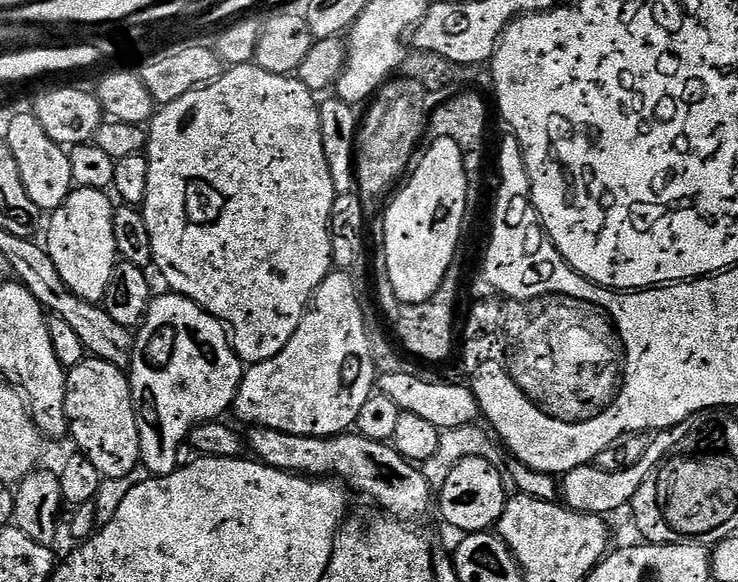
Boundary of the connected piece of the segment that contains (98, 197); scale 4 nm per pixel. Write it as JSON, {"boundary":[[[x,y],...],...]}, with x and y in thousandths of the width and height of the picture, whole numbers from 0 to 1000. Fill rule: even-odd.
{"boundary":[[[103,323],[89,340],[89,347],[84,347],[84,354],[79,354],[76,363],[69,366],[66,378],[70,380],[66,385],[64,380],[62,385],[62,399],[65,392],[65,416],[62,414],[65,436],[72,445],[73,457],[83,471],[85,485],[108,514],[126,519],[140,517],[160,452],[157,418],[154,416],[154,375],[152,373],[154,349],[152,351],[150,342],[153,344],[153,338],[146,330]]]}

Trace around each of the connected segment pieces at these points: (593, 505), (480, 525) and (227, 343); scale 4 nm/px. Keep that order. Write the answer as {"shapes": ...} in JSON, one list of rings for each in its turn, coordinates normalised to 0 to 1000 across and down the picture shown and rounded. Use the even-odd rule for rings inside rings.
{"shapes":[[[[924,727],[912,735],[901,735],[898,742],[888,744],[883,749],[881,766],[875,773],[875,782],[866,794],[859,794],[859,801],[854,801],[854,808],[828,811],[808,802],[806,796],[799,796],[763,813],[756,832],[756,845],[763,864],[774,873],[776,880],[791,880],[797,887],[816,887],[820,890],[828,888],[828,880],[835,880],[839,873],[850,875],[855,868],[859,849],[864,849],[870,828],[875,828],[875,821],[882,811],[894,802],[907,784],[920,771],[916,768],[921,761],[925,765],[934,754],[934,751],[931,753],[932,734],[931,727]]],[[[627,787],[606,816],[604,828],[593,847],[598,890],[610,905],[619,907],[623,918],[671,909],[691,857],[691,845],[683,840],[683,832],[686,833],[686,825],[676,802],[665,799],[656,787]]],[[[213,507],[201,524],[201,538],[183,572],[182,596],[176,605],[179,680],[184,686],[184,706],[190,718],[190,794],[211,821],[229,818],[238,809],[241,773],[256,754],[267,729],[279,729],[289,718],[302,716],[298,713],[313,703],[333,637],[332,627],[314,596],[312,570],[305,558],[257,512],[226,507]]]]}

